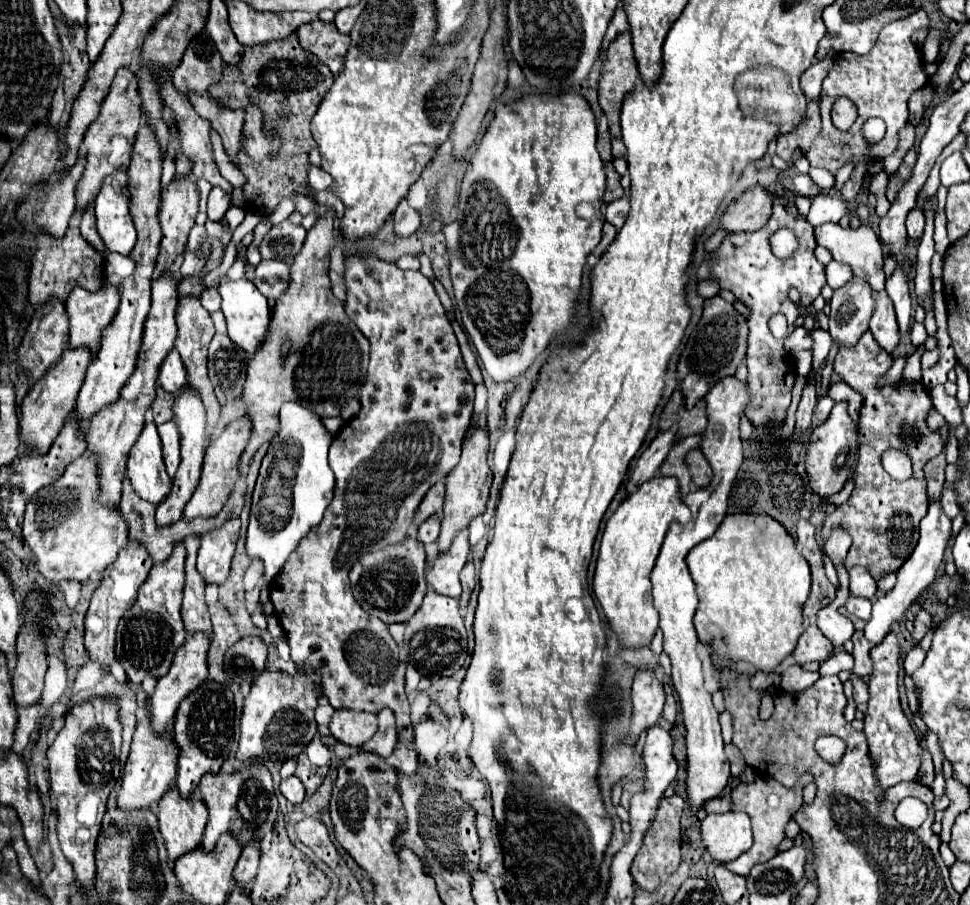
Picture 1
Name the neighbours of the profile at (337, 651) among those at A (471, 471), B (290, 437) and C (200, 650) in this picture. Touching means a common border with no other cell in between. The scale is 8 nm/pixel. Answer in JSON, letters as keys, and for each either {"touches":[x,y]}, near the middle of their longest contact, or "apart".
{"A":{"touches":[460,452]},"B":{"touches":[322,516]},"C":"apart"}

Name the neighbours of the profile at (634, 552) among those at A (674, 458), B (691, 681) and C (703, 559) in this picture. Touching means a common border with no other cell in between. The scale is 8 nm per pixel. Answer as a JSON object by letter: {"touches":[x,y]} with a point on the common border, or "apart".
{"A":{"touches":[676,479]},"B":{"touches":[657,555]},"C":"apart"}

